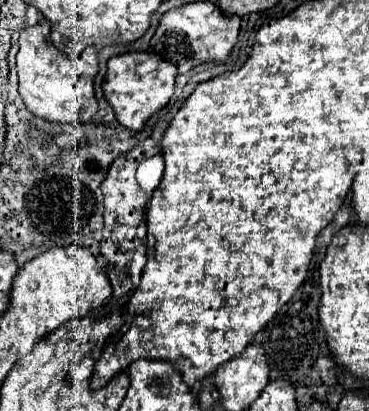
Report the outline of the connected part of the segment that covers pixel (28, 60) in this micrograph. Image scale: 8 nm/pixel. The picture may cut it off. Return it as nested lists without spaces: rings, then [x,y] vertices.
[[[47,20],[21,30],[17,52],[19,94],[33,116],[57,124],[91,122],[91,118],[97,114],[97,100],[93,94],[93,78],[97,70],[97,50],[85,48],[85,52],[81,52],[75,60],[69,60],[53,46]]]

